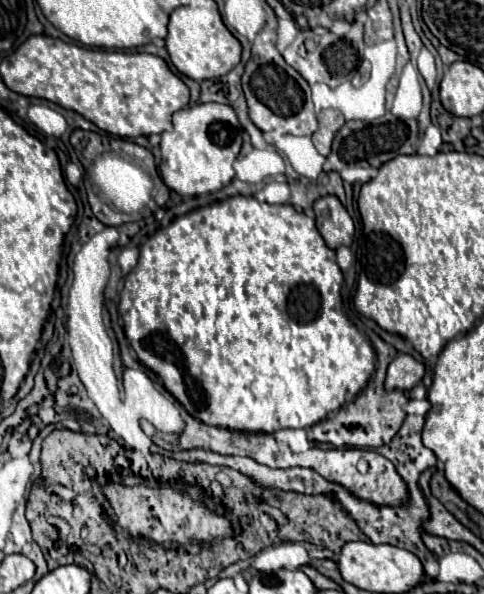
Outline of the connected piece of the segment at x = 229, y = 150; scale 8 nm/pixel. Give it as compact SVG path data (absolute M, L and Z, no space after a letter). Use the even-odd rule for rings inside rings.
M199 103L173 113L173 131L161 133L159 173L169 189L183 197L213 193L233 177L233 161L241 151L241 123L229 105Z

